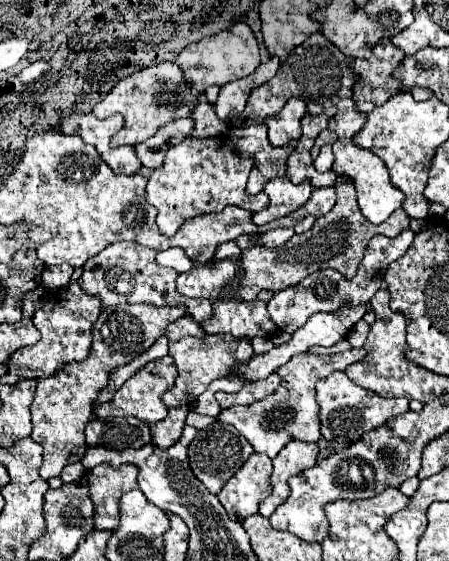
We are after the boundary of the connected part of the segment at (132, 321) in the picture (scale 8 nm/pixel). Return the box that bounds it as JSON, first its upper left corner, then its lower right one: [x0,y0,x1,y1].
[30,305,186,477]

